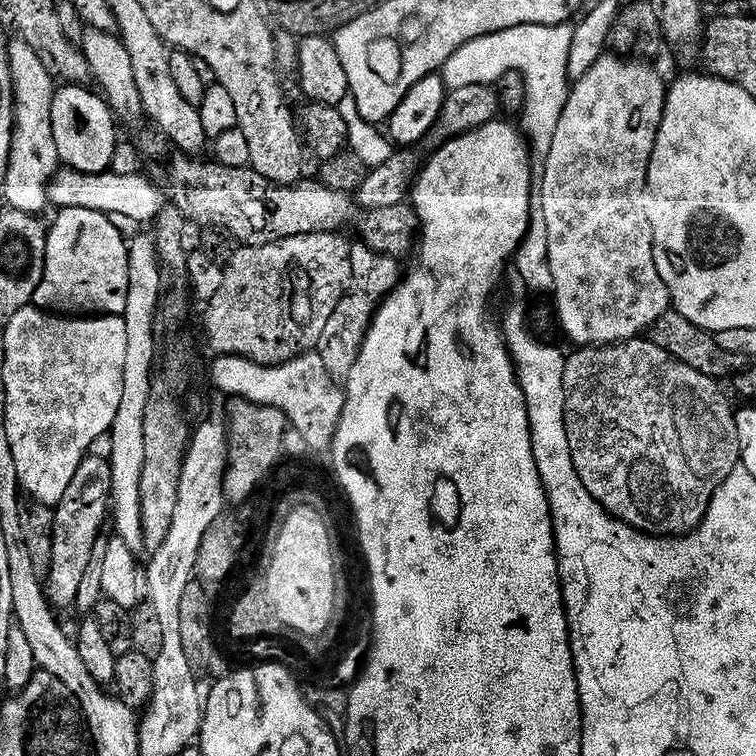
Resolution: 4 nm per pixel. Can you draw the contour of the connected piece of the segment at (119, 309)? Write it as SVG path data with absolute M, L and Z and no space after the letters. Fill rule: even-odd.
M65 208L55 213L56 221L51 221L46 246L46 266L44 281L38 286L32 304L48 313L63 314L65 317L85 318L101 316L121 316L126 310L126 298L130 290L130 270L128 269L128 244L108 218L94 210Z

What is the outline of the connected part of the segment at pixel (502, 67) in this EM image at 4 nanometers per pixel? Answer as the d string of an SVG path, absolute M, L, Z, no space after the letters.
M571 23L558 26L523 24L510 30L474 38L466 42L462 50L458 50L444 63L442 69L444 87L451 90L483 84L496 86L507 72L524 73L528 86L528 102L522 113L523 119L525 118L522 128L534 141L535 155L543 158L550 150L554 130L558 130L558 118L562 118L562 110L568 101L570 91L568 67L573 35L574 28Z

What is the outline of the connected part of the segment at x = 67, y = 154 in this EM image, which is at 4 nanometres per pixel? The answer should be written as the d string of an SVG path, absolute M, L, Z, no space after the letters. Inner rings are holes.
M64 86L57 91L52 103L54 142L58 142L61 165L67 166L73 172L98 174L111 169L118 143L118 120L103 95L95 91L87 92L88 90L84 86Z

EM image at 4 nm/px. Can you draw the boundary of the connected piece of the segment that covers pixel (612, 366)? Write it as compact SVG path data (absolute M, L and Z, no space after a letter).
M651 338L628 340L624 344L605 344L598 348L581 347L573 356L569 355L564 361L564 421L566 434L572 451L574 470L578 478L582 478L582 486L609 512L615 520L620 520L639 532L648 536L671 538L687 536L696 531L704 520L706 510L714 498L714 494L730 478L735 468L741 467L740 443L738 442L738 426L736 412L730 401L724 397L724 392L717 381L711 380L706 374L698 374L698 370L690 370L682 362L670 358L666 350L658 350Z

